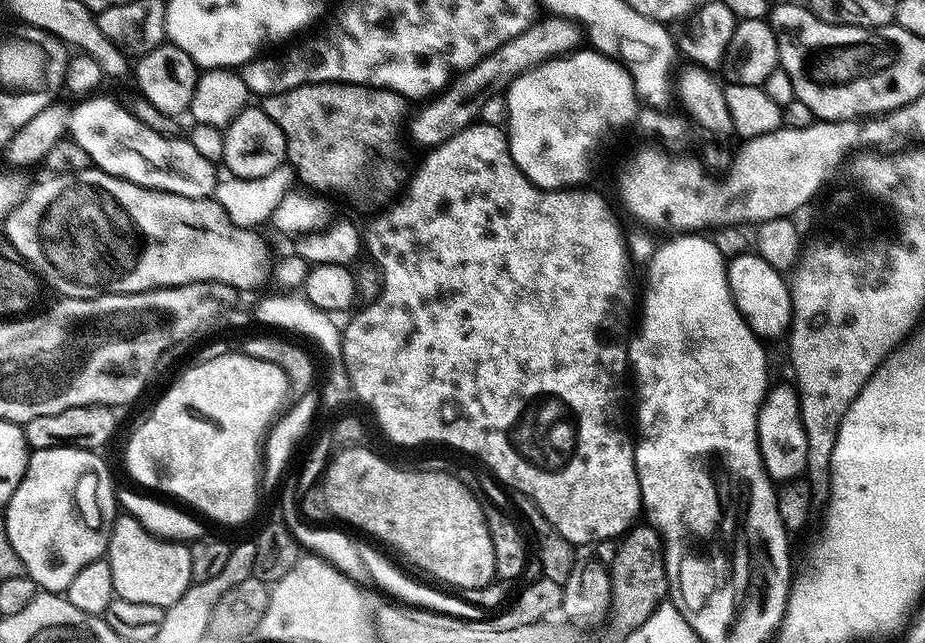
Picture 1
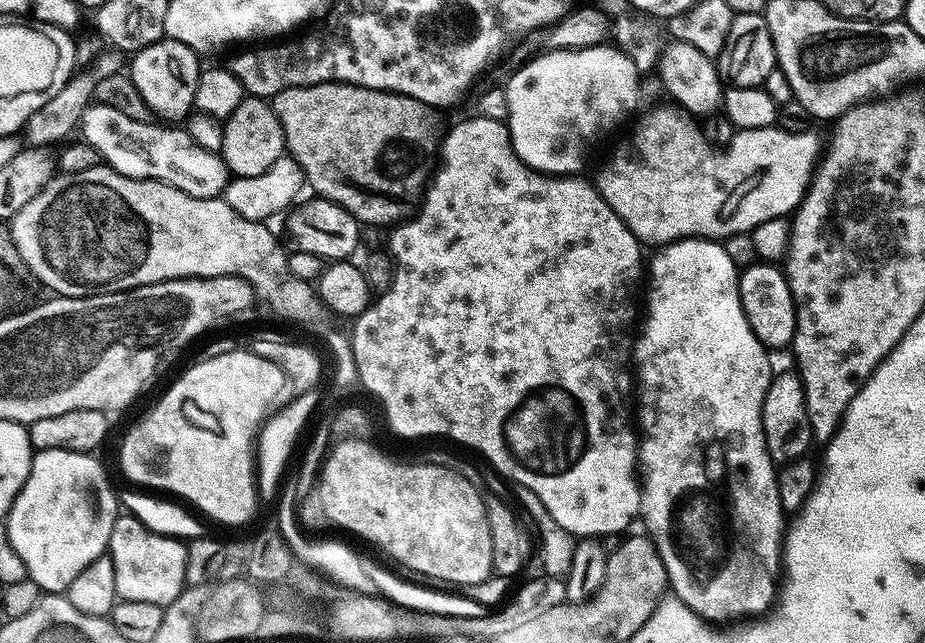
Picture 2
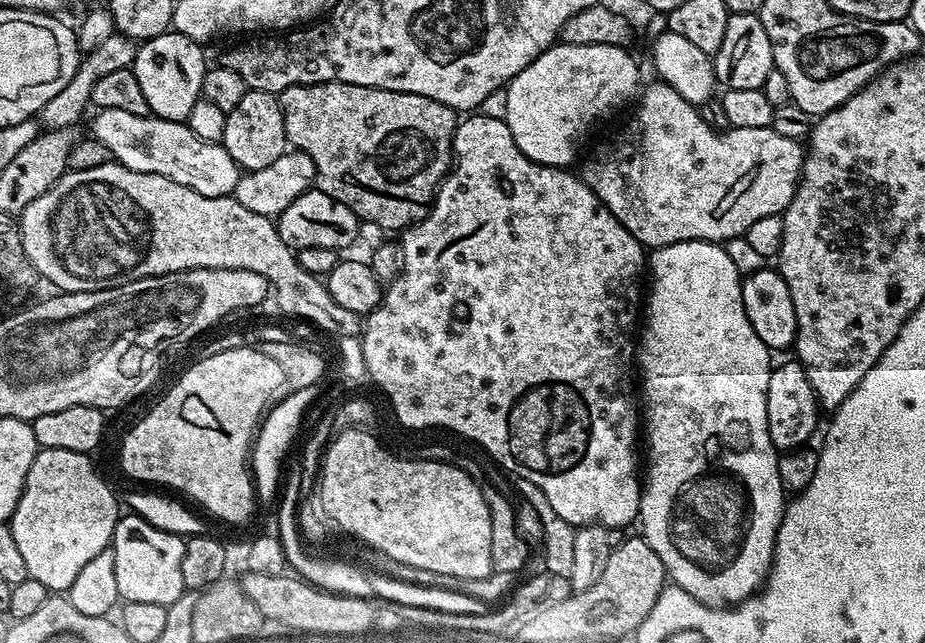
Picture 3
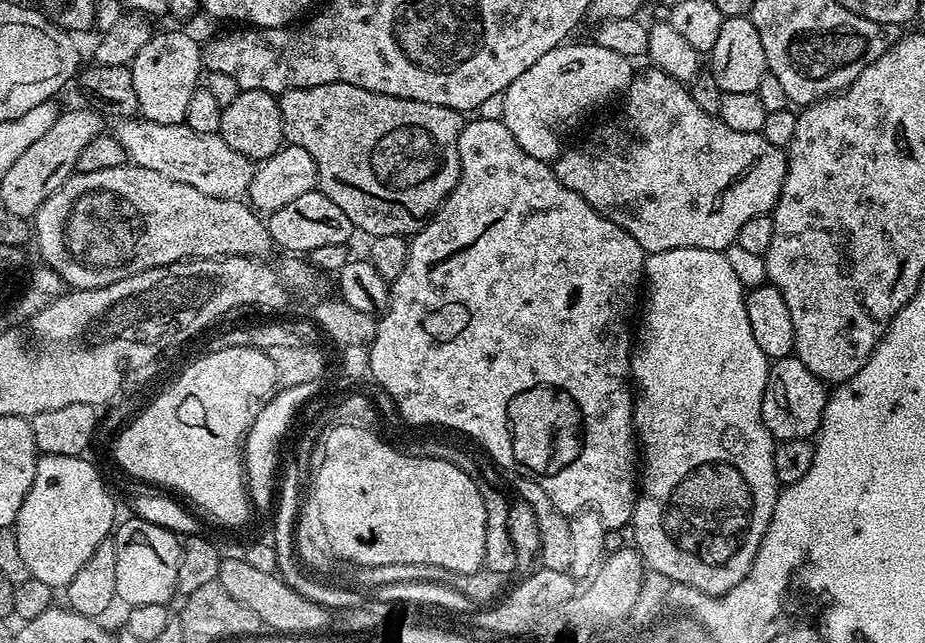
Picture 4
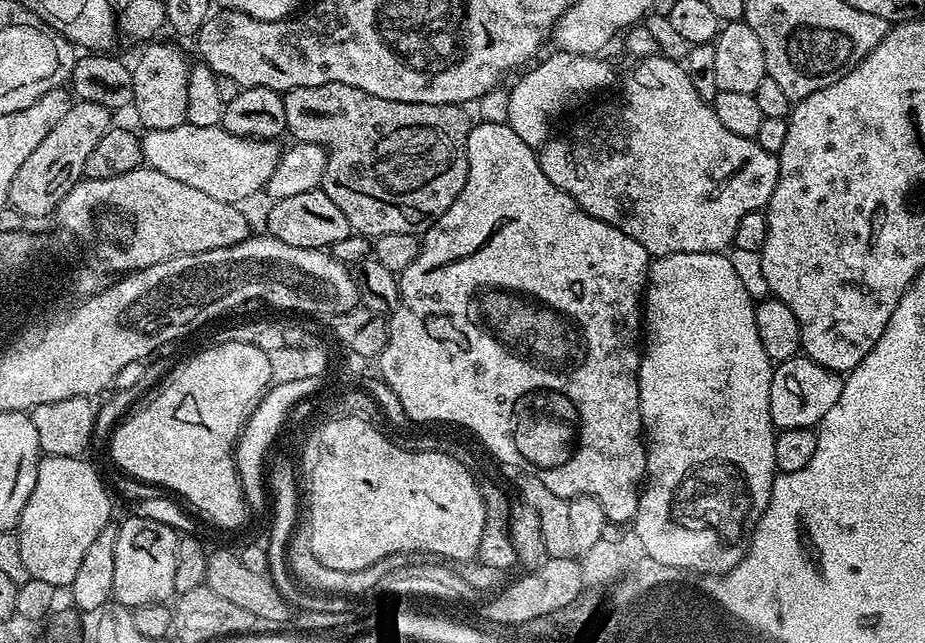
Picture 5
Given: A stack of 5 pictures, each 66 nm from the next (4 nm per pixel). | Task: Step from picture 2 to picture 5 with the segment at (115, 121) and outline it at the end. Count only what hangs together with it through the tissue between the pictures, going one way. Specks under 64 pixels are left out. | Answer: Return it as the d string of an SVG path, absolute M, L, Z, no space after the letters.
M187 122L170 130L148 130L140 136L143 163L147 167L158 170L170 178L178 178L178 182L186 182L186 186L194 186L194 190L202 190L202 194L210 194L210 198L218 198L218 202L235 205L244 202L240 200L254 195L256 191L266 189L274 166L278 166L280 161L282 148L276 144L279 143L268 138L249 138L244 134L227 132L223 126L194 126Z

